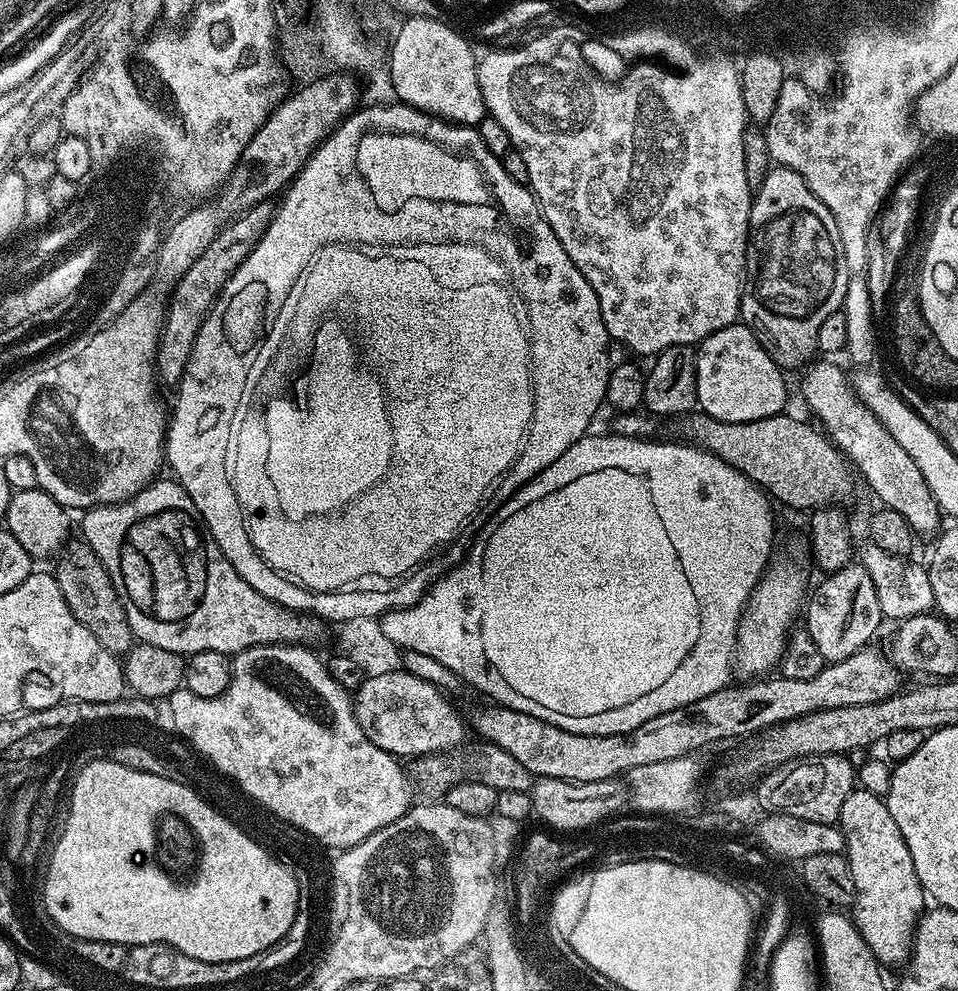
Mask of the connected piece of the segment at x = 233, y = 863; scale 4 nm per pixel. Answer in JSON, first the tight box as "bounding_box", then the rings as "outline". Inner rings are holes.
{"bounding_box":[50,761,299,962],"outline":[[[94,761],[90,763],[89,772],[83,772],[82,786],[76,787],[76,797],[72,808],[72,817],[68,820],[67,832],[64,833],[64,839],[58,847],[57,860],[52,860],[50,873],[50,907],[52,907],[52,916],[57,916],[62,924],[65,924],[72,932],[81,932],[81,934],[90,934],[94,938],[102,938],[102,942],[114,942],[131,946],[134,944],[166,944],[169,948],[176,949],[177,952],[186,954],[190,958],[198,958],[200,962],[230,962],[231,960],[241,960],[242,958],[250,958],[250,954],[258,954],[264,952],[270,946],[274,946],[286,934],[286,930],[290,930],[290,926],[294,922],[296,911],[299,910],[299,886],[296,881],[295,874],[289,865],[283,860],[275,860],[273,853],[268,848],[259,844],[256,840],[249,842],[244,840],[244,836],[240,836],[240,831],[232,825],[227,818],[212,807],[196,792],[195,788],[189,788],[184,784],[172,780],[167,775],[152,776],[145,775],[142,770],[131,769],[130,766],[120,765],[116,761]]]}

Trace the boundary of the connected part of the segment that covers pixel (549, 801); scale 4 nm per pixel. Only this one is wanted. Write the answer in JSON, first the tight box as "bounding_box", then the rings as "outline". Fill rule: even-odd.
{"bounding_box":[530,776,630,834],"outline":[[[542,776],[533,783],[530,791],[535,815],[540,815],[549,824],[549,829],[559,830],[564,834],[576,834],[579,828],[594,827],[599,820],[622,811],[624,804],[626,808],[630,800],[629,785],[620,778],[602,782],[570,782],[562,778]]]}

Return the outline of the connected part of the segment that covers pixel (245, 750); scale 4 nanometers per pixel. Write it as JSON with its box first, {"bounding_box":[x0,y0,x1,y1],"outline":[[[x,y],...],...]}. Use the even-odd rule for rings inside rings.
{"bounding_box":[172,644,414,844],"outline":[[[263,644],[242,650],[235,653],[230,686],[218,698],[198,698],[198,694],[182,687],[175,692],[172,708],[175,712],[176,724],[180,725],[181,732],[188,733],[188,736],[200,748],[203,748],[204,752],[208,752],[208,755],[212,756],[216,764],[220,764],[220,768],[228,768],[228,772],[236,772],[236,776],[240,776],[240,780],[244,780],[244,788],[248,788],[248,792],[256,792],[256,796],[260,796],[260,800],[264,800],[264,804],[272,804],[272,808],[276,808],[276,812],[280,812],[280,816],[292,816],[292,821],[303,825],[308,832],[314,832],[316,836],[323,837],[328,844],[352,844],[356,843],[356,840],[360,840],[362,836],[367,836],[368,832],[382,830],[386,826],[390,826],[390,822],[398,822],[398,818],[405,816],[408,809],[414,804],[412,784],[408,781],[403,766],[400,765],[403,763],[386,750],[374,746],[374,742],[366,736],[354,714],[354,700],[350,692],[347,692],[332,677],[331,670],[312,651],[311,647],[302,644]]]}

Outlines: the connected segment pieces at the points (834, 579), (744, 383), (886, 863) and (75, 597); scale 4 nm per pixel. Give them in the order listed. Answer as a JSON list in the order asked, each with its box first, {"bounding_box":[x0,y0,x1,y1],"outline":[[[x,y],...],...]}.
[{"bounding_box":[806,562,882,662],"outline":[[[859,562],[848,564],[837,572],[829,572],[823,579],[807,597],[806,629],[826,662],[845,660],[850,658],[850,654],[873,643],[872,635],[879,630],[880,622],[882,623],[878,594],[870,574]]]},{"bounding_box":[695,322,788,422],"outline":[[[737,322],[726,326],[722,330],[718,330],[714,334],[710,334],[705,340],[700,341],[695,349],[696,353],[696,403],[699,411],[705,416],[713,416],[722,422],[754,422],[758,418],[770,418],[771,416],[781,415],[785,411],[784,403],[788,400],[788,388],[784,385],[785,373],[772,360],[772,355],[769,354],[762,345],[760,339],[753,334],[752,329],[743,322]]]},{"bounding_box":[838,787,926,965],"outline":[[[857,787],[848,795],[846,802],[842,802],[838,827],[844,833],[844,847],[856,887],[854,907],[850,912],[856,922],[856,928],[862,938],[866,938],[866,946],[870,946],[881,965],[907,965],[908,957],[912,954],[912,937],[916,935],[916,925],[920,923],[920,917],[926,908],[926,893],[918,882],[918,874],[914,870],[914,862],[906,846],[906,838],[902,838],[898,822],[890,818],[887,803],[862,787]]]},{"bounding_box":[54,538,134,658],"outline":[[[72,538],[64,545],[56,562],[54,575],[62,590],[62,598],[66,598],[74,618],[78,618],[78,622],[82,622],[82,626],[86,626],[86,630],[98,638],[106,651],[117,658],[123,657],[134,643],[132,627],[126,618],[122,598],[118,598],[118,590],[114,590],[114,582],[106,566],[102,566],[98,554],[94,554],[94,550],[83,539]]]}]

